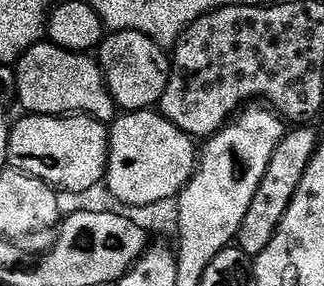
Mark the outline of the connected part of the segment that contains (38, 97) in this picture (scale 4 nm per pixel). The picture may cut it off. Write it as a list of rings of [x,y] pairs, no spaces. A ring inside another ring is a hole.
[[[43,42],[32,45],[16,61],[16,93],[17,103],[22,103],[22,112],[31,116],[68,116],[71,114],[81,114],[92,116],[95,120],[110,122],[119,115],[120,109],[114,103],[112,94],[106,85],[106,79],[102,73],[102,68],[98,65],[97,59],[93,55],[81,52],[69,52],[67,48],[59,48],[56,44]]]

